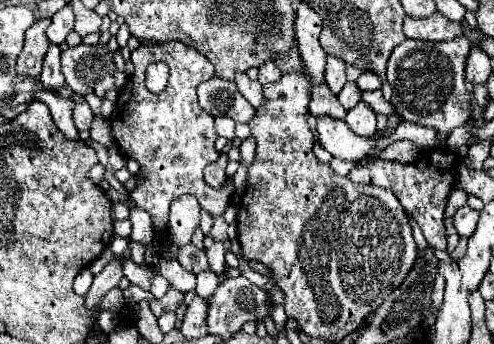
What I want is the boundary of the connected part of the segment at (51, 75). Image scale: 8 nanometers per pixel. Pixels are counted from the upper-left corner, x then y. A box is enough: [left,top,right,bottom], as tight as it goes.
[39,44,65,92]

